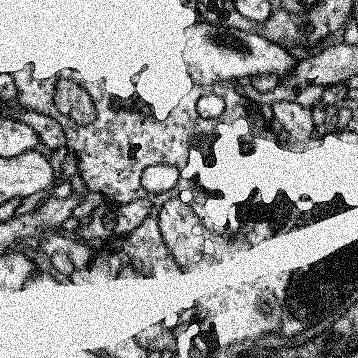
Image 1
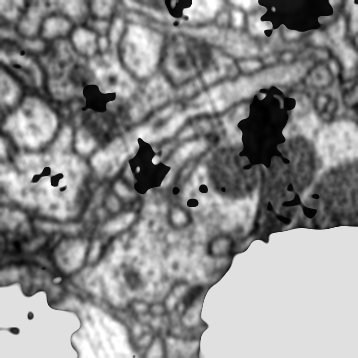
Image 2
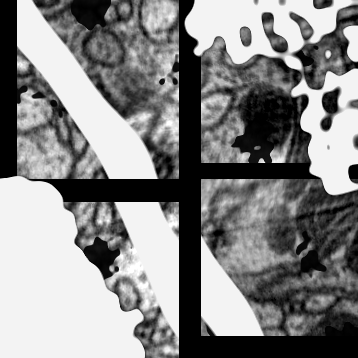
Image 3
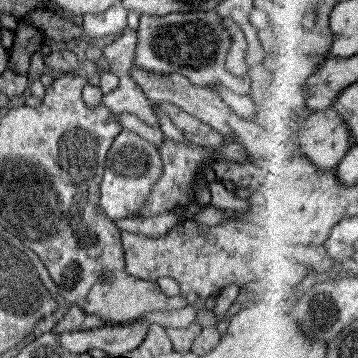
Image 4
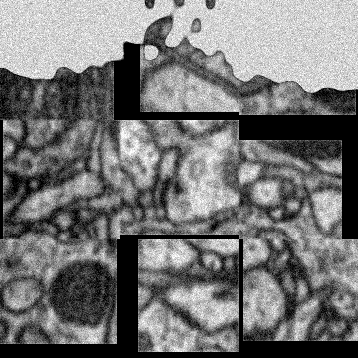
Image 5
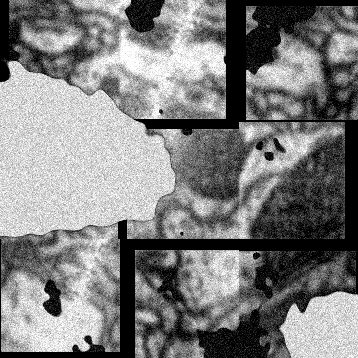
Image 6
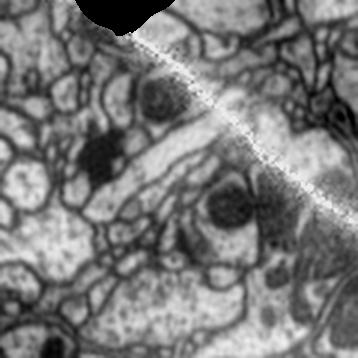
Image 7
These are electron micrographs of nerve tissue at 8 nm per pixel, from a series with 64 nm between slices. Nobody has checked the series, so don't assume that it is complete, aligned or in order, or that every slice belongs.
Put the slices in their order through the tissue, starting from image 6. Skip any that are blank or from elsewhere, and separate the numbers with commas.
6, 1, 5, 3, 2, 7, 4

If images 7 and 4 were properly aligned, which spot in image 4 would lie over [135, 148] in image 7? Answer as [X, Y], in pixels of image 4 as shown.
[219, 91]

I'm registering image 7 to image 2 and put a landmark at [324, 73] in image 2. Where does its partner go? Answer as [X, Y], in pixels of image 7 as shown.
[288, 83]

